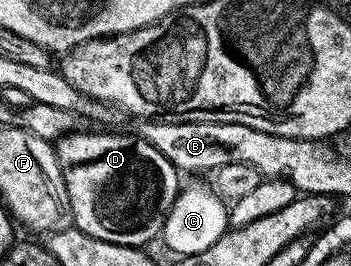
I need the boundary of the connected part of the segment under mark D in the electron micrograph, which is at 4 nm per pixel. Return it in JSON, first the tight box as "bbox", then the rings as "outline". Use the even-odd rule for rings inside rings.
{"bbox":[55,131,182,247],"outline":[[[73,131],[67,133],[66,136],[55,142],[56,158],[58,159],[58,167],[62,171],[62,179],[66,183],[66,191],[68,192],[68,208],[70,210],[70,221],[75,228],[80,229],[86,235],[90,235],[94,239],[102,239],[106,243],[118,243],[119,245],[135,245],[137,247],[147,246],[147,241],[152,241],[161,236],[164,232],[164,224],[168,218],[170,207],[176,201],[176,197],[180,194],[182,188],[181,174],[170,163],[170,159],[166,159],[164,155],[149,141],[144,140],[143,136],[136,135],[131,137],[128,133],[80,133],[81,131]]]}

